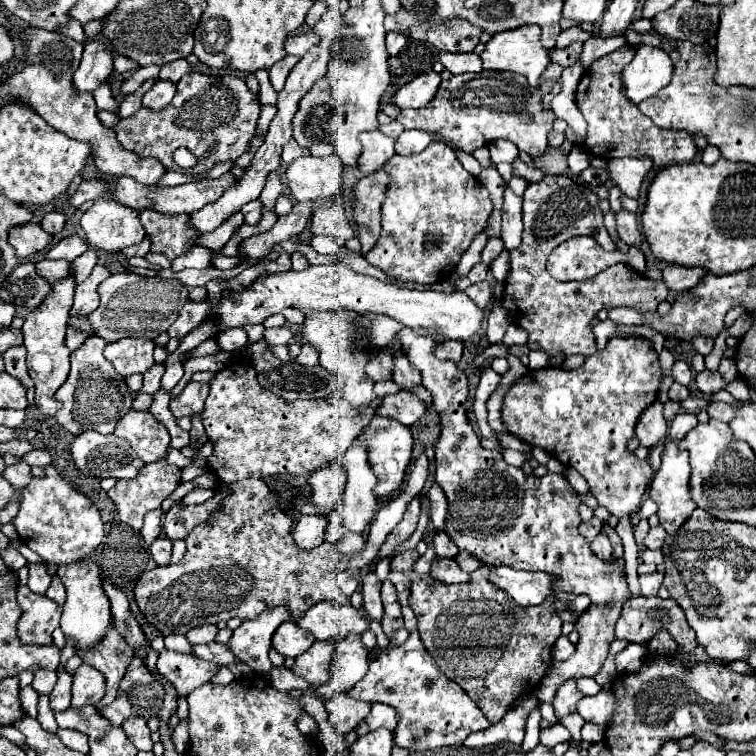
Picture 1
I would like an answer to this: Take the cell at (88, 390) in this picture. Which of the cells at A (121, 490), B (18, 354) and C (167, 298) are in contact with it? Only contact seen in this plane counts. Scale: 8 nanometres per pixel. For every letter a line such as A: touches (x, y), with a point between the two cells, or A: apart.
A: apart
B: apart
C: touches (101, 337)

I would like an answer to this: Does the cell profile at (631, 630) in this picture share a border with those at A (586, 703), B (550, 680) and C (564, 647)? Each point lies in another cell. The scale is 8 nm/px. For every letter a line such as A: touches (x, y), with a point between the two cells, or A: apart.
A: apart
B: touches (617, 620)
C: apart

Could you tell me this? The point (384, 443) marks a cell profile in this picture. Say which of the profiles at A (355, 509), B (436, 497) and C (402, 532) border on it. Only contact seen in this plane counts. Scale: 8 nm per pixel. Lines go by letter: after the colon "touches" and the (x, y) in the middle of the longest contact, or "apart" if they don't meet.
A: touches (370, 466)
B: apart
C: apart

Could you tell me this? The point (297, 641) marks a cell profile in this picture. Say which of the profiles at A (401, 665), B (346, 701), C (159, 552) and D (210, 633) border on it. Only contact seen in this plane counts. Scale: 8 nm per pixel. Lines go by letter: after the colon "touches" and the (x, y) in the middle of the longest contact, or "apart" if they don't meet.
A: apart
B: apart
C: apart
D: apart

